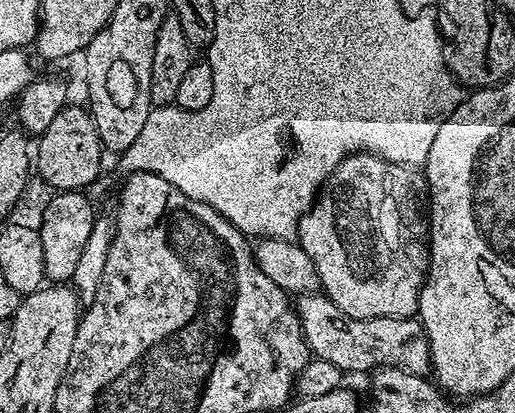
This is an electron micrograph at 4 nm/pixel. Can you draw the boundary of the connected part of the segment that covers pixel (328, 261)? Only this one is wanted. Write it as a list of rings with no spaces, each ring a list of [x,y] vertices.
[[[352,153],[349,157],[341,157],[338,167],[328,176],[321,190],[316,195],[312,208],[300,221],[298,244],[310,255],[310,263],[314,263],[314,271],[318,271],[320,289],[323,296],[328,297],[346,315],[354,319],[406,319],[416,317],[420,307],[420,292],[428,272],[428,183],[419,168],[410,165],[390,163],[386,159],[374,156],[373,153]]]

